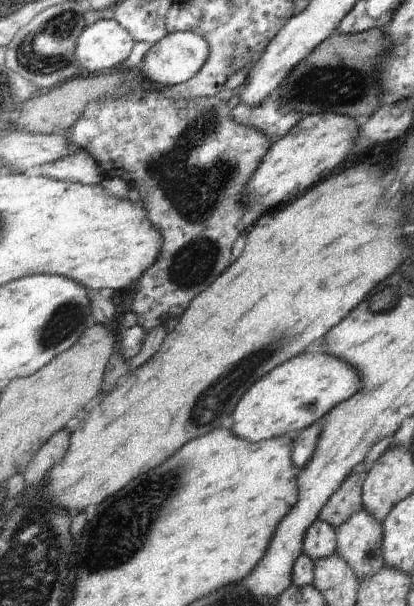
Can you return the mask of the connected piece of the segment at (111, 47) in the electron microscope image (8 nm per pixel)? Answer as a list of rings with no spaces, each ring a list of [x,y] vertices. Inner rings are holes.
[[[101,18],[82,32],[76,43],[76,57],[92,75],[102,75],[121,68],[136,43],[118,20]]]

